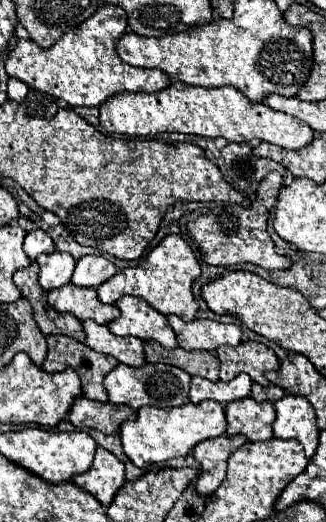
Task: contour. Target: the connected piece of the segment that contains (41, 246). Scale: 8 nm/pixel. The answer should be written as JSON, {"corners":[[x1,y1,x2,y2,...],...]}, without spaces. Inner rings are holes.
{"corners":[[34,229,34,231,26,233,26,237,24,237,24,251,26,251,26,255,34,261,34,259,36,259,38,255,42,255,42,253,52,253,52,251,56,251,56,247,54,247,54,243,52,243,52,237,50,237,46,231]]}

